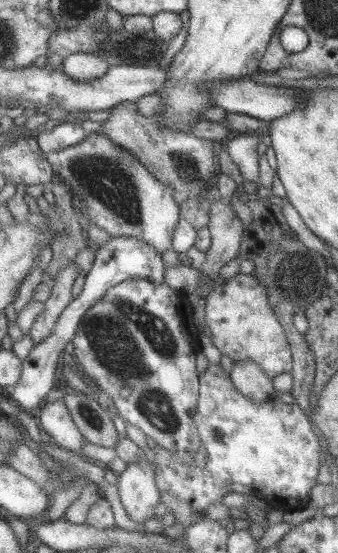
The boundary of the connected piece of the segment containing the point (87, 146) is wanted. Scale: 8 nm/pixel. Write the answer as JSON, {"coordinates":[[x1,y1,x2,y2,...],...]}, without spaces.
{"coordinates":[[93,132,84,141,67,147,61,151,51,151,46,154,47,160,53,165,58,177,61,177,73,193,85,201,87,215,92,223,99,226,111,236,133,237,145,240,145,243,155,248,159,254,172,246,173,232,180,221,180,208,173,200,173,190,159,182,145,164,121,145,115,144,107,134]]}

